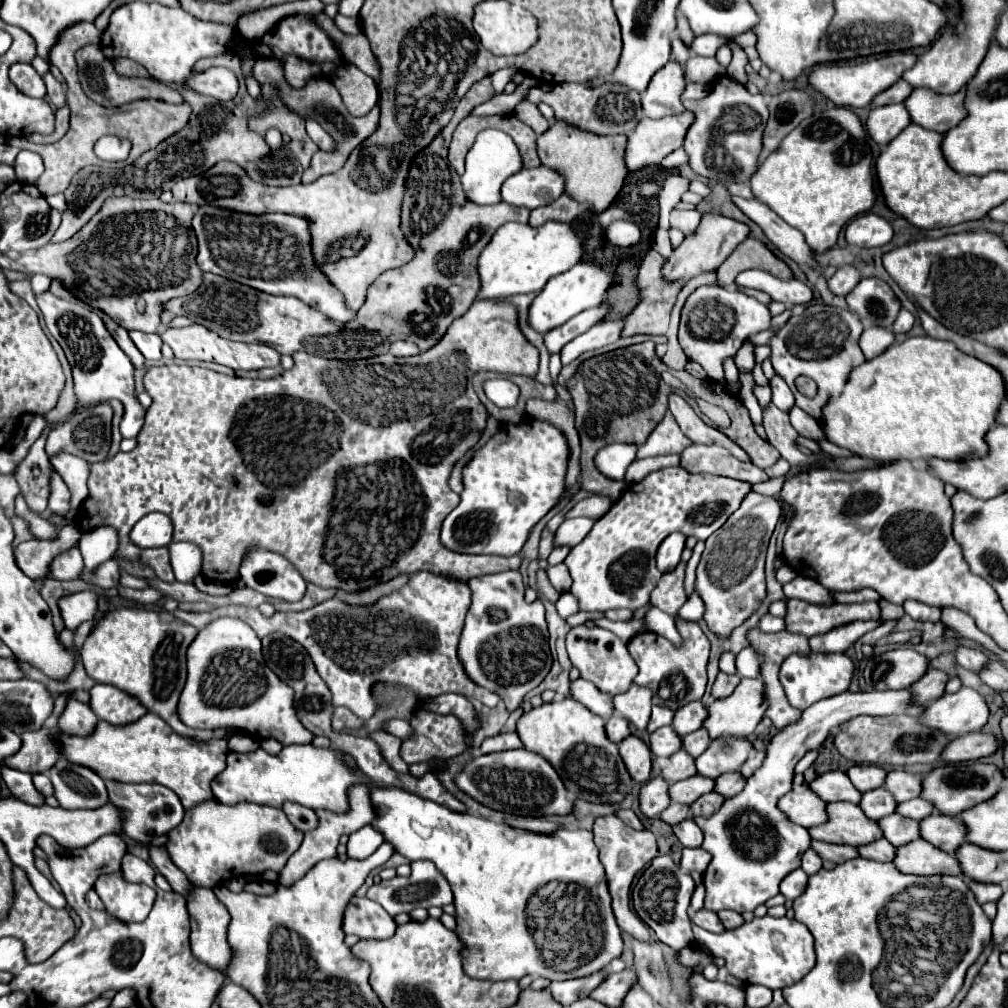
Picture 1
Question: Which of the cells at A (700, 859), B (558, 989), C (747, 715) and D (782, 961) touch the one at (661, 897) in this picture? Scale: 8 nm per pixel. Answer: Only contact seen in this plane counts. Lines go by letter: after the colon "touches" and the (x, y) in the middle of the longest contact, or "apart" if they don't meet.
A: touches (684, 870)
B: apart
C: apart
D: touches (692, 932)

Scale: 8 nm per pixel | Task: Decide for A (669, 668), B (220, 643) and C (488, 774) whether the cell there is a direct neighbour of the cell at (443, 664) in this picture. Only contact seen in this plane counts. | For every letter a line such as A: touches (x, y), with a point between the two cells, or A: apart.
A: apart
B: touches (235, 618)
C: apart

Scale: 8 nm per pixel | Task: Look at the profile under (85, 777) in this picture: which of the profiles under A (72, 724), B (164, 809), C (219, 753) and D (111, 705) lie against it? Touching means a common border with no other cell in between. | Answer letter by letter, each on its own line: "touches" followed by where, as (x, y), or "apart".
A: apart
B: touches (107, 790)
C: touches (85, 766)
D: apart

